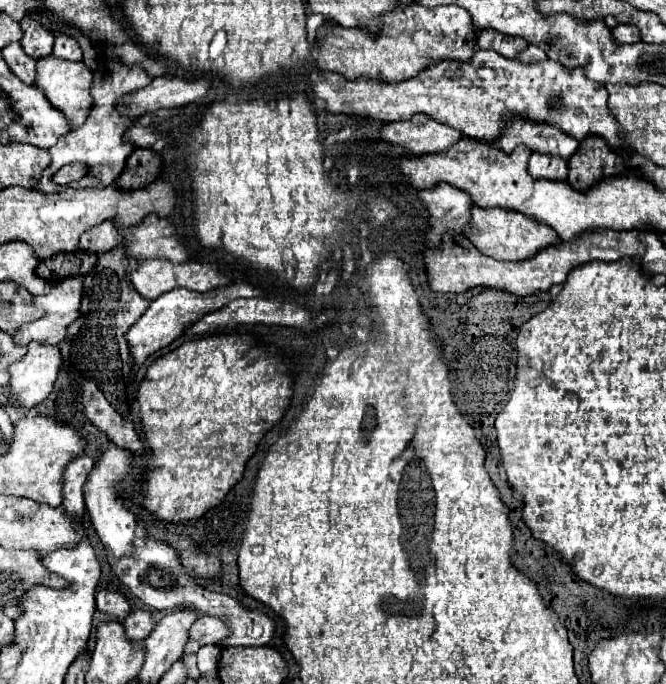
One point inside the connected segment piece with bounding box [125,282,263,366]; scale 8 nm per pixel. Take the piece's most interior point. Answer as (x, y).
(166, 318)

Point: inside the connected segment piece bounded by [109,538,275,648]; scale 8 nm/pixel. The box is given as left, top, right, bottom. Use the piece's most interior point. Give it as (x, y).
(154, 574)

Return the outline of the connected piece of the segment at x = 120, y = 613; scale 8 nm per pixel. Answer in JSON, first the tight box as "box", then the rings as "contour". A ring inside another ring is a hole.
{"box":[95,590,129,620],"contour":[[[101,590],[97,592],[95,598],[97,598],[97,610],[103,614],[109,614],[119,620],[123,620],[129,614],[129,602],[119,592]]]}

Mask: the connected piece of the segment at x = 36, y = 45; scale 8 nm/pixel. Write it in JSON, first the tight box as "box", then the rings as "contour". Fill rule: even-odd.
{"box":[21,16,55,60],"contour":[[[25,16],[21,22],[21,30],[23,30],[23,38],[21,38],[21,46],[25,50],[27,56],[39,60],[51,54],[53,48],[53,40],[55,34],[51,30],[47,30],[39,20]]]}

